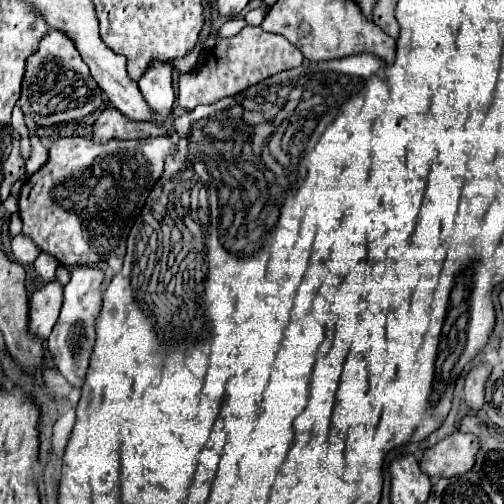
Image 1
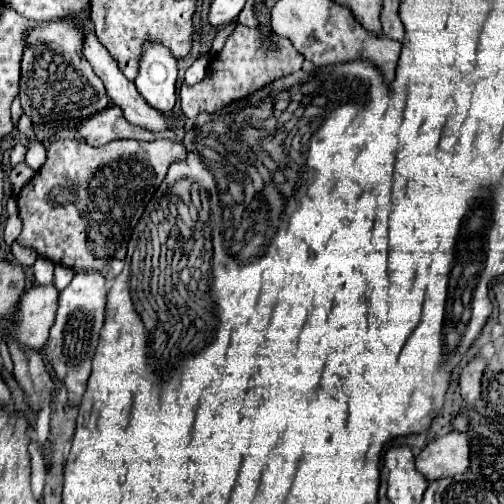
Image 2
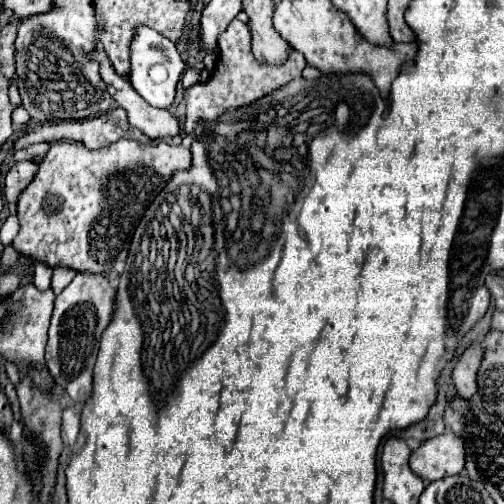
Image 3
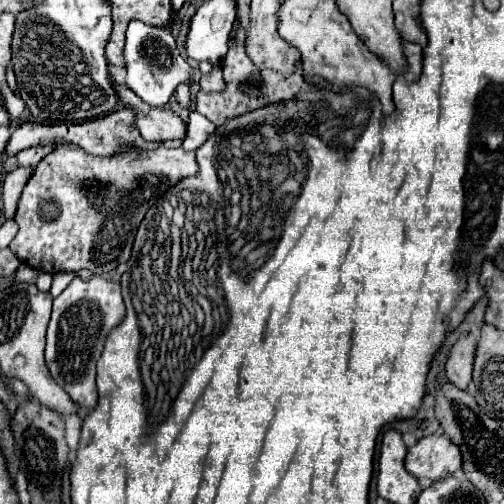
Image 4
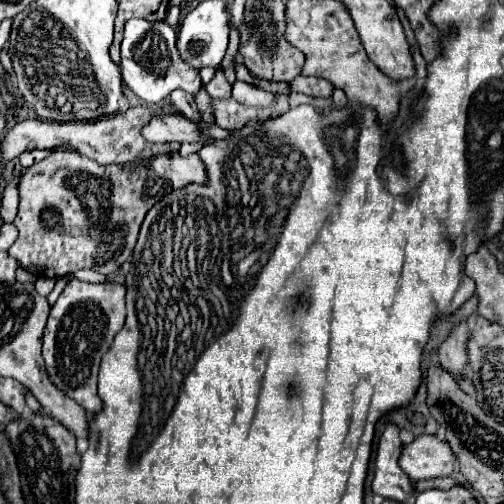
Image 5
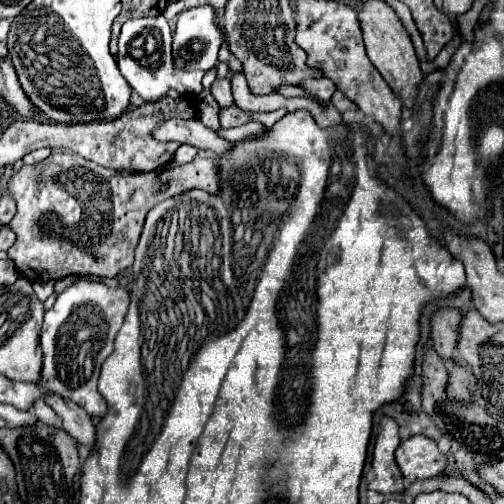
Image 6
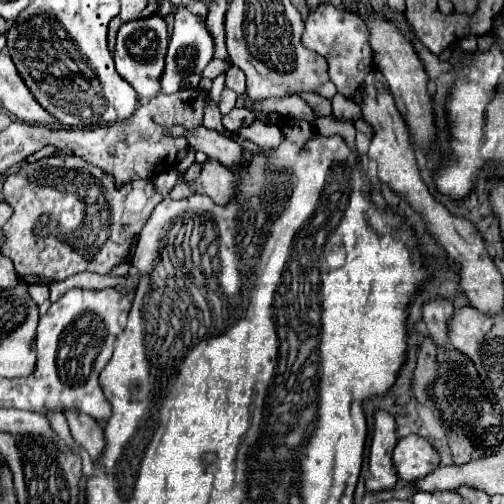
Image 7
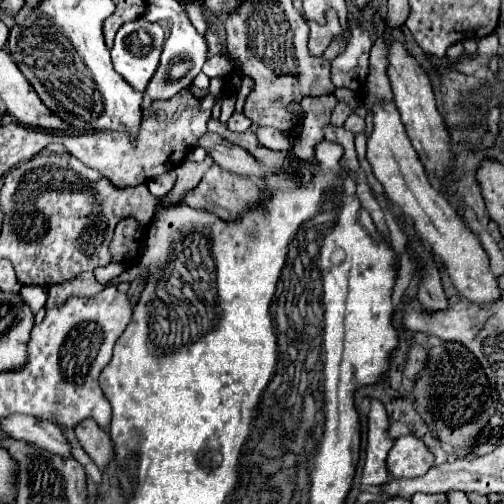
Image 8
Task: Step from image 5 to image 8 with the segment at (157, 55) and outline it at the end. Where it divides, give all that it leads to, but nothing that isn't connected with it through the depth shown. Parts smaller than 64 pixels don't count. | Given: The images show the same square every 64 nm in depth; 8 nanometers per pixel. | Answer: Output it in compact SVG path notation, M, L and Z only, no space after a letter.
M132 20L126 22L114 40L114 48L112 48L112 64L114 70L136 90L144 92L148 80L152 78L152 72L156 72L156 64L162 52L162 44L164 44L164 30L160 24L148 24L144 20Z

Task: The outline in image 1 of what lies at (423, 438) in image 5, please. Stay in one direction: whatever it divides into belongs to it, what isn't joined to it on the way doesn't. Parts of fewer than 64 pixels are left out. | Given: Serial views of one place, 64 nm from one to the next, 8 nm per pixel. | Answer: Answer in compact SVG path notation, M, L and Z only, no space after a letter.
M454 432L428 448L420 460L420 470L430 478L450 478L456 474L466 474L476 460L478 440L472 434Z

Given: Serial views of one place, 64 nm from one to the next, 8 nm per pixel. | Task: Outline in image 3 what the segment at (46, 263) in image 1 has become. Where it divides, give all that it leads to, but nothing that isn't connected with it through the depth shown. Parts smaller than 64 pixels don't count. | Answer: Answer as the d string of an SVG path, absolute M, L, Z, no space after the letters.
M34 262L34 286L38 290L48 290L50 288L50 278L52 278L52 268L46 264Z

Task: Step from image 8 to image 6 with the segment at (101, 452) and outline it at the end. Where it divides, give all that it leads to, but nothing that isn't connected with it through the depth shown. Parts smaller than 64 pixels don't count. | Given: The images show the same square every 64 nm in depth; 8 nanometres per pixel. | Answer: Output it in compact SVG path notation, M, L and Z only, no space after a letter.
M48 396L46 404L50 404L56 410L56 414L62 418L62 424L64 424L62 428L78 444L84 444L90 450L94 448L94 444L96 444L96 426L92 422L92 418L78 404L72 404L68 400L60 400L58 396Z

